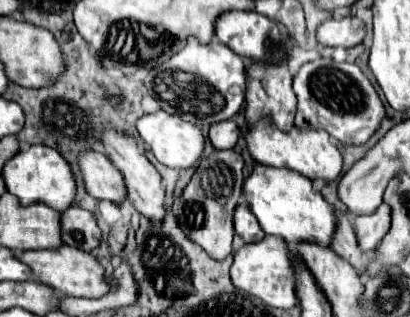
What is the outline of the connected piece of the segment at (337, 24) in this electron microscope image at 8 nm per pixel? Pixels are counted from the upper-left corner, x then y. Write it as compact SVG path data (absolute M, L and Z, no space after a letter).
M344 16L344 18L330 18L318 26L316 38L324 46L342 46L352 48L362 44L364 38L364 22L356 16Z

